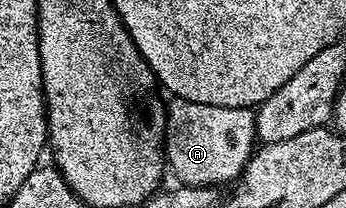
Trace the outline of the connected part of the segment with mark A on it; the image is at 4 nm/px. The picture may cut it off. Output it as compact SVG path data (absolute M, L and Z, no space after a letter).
M178 98L167 104L167 138L165 141L165 164L176 176L180 185L188 188L220 186L226 180L234 181L251 159L257 147L255 135L255 113L249 108L229 106L205 106L205 102L189 102Z

